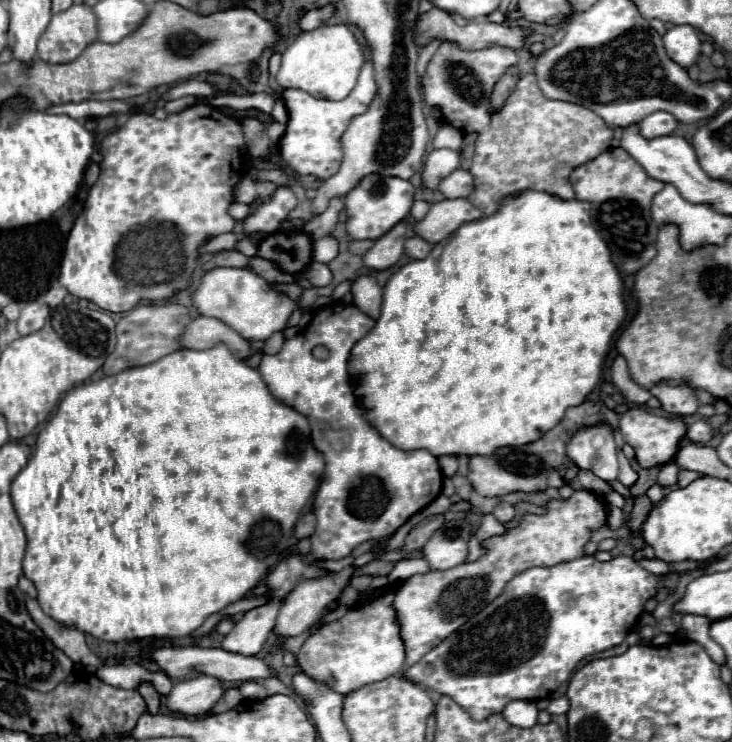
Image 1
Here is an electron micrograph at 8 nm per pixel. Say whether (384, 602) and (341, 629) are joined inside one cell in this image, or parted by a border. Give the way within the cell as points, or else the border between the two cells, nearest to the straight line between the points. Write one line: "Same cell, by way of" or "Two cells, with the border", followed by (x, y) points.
Same cell, by way of (363, 618)

